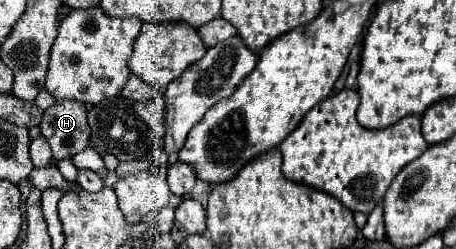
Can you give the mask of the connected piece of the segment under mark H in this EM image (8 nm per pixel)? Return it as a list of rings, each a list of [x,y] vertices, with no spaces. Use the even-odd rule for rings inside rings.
[[[57,101],[43,113],[39,127],[53,149],[53,159],[73,157],[89,143],[87,109],[81,101]]]

